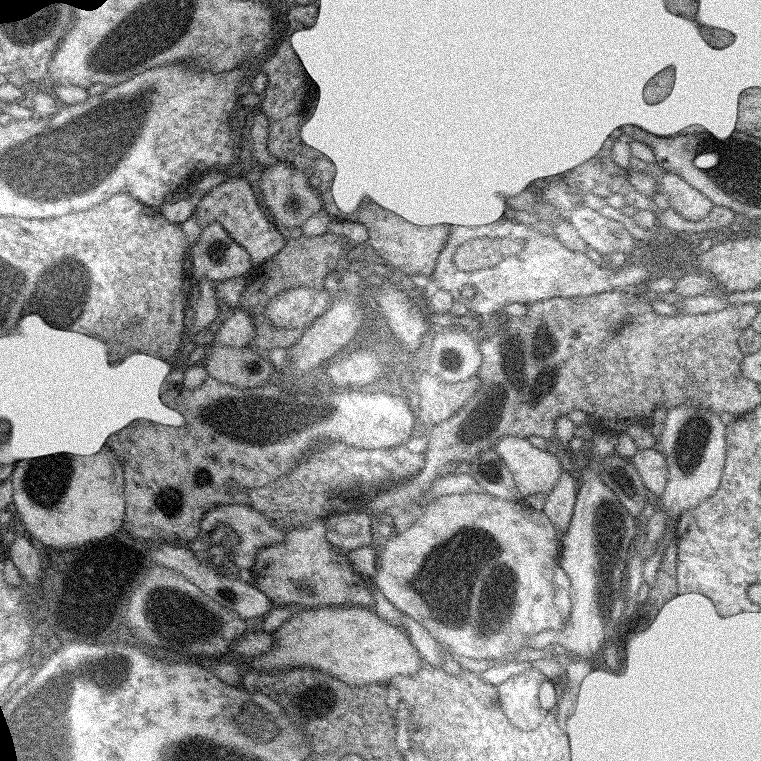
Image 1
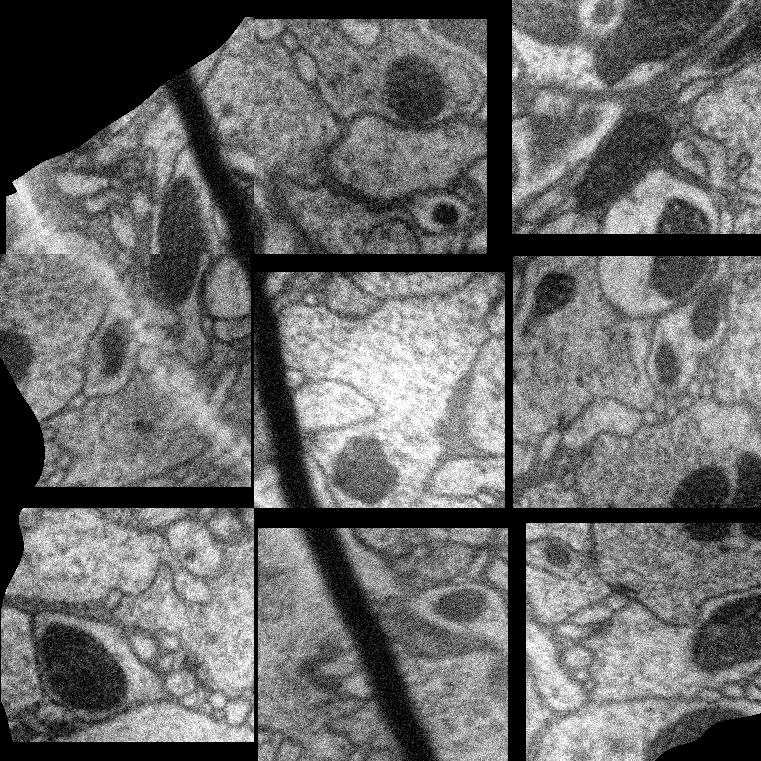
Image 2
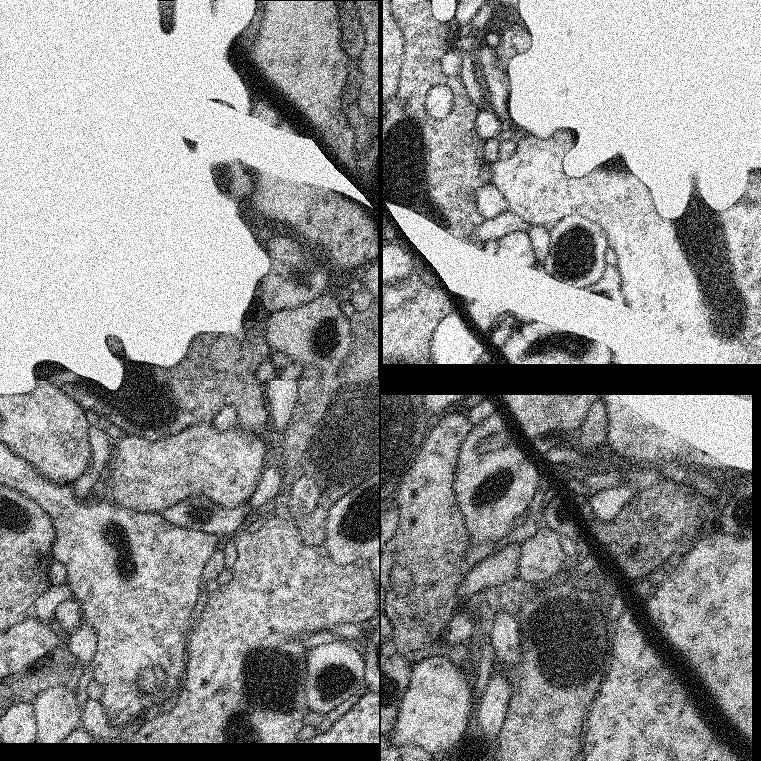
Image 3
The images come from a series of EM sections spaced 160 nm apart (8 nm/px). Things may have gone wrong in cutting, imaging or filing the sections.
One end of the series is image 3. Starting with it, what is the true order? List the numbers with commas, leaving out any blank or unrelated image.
3, 1, 2

